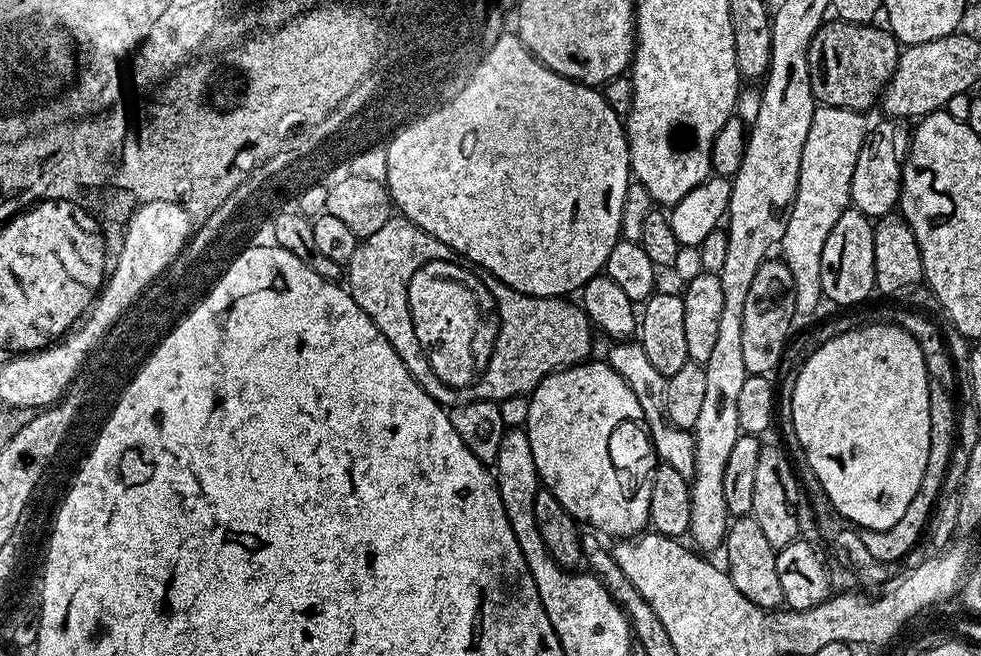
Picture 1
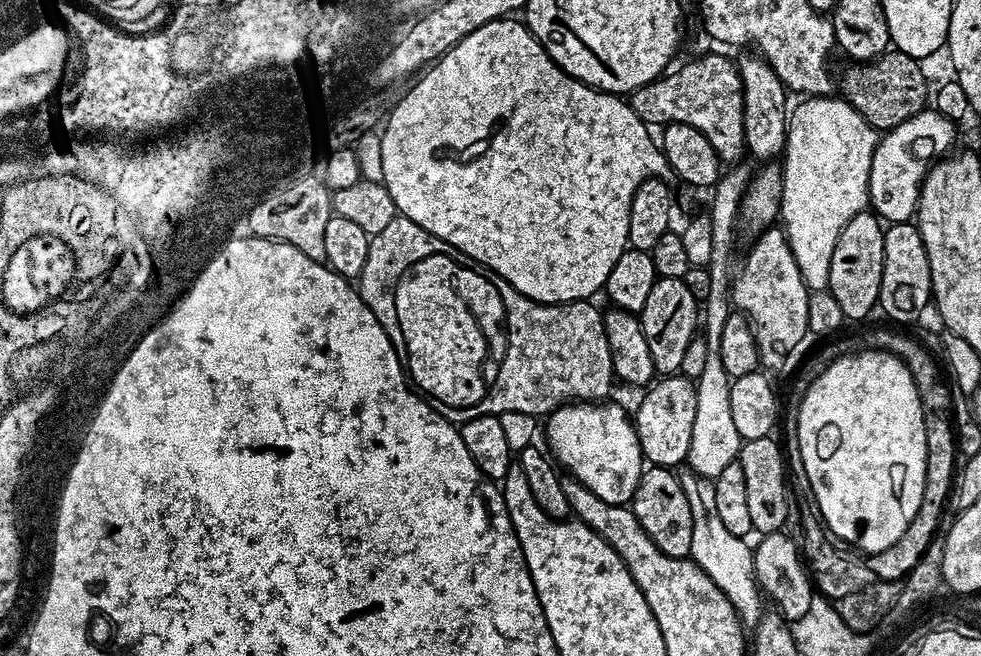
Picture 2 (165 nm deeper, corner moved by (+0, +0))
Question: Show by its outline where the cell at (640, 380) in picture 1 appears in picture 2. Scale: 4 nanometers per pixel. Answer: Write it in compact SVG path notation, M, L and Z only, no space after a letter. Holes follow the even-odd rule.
M691 470L679 473L682 491L686 494L686 502L690 502L690 518L694 518L694 538L692 539L691 560L726 594L734 606L734 610L740 615L745 625L755 625L762 611L762 593L756 583L756 571L754 570L753 545L747 539L730 534L726 526L722 526L722 518L718 514L718 501L714 498L714 486L712 480L698 475Z

